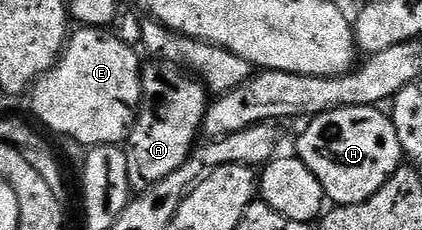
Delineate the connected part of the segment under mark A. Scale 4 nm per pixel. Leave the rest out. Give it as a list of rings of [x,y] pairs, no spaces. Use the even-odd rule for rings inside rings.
[[[151,61],[148,67],[146,64],[142,68],[140,79],[143,95],[139,98],[139,109],[125,140],[129,185],[135,193],[153,189],[153,185],[165,181],[169,173],[185,165],[197,146],[209,106],[207,88],[176,63]]]

